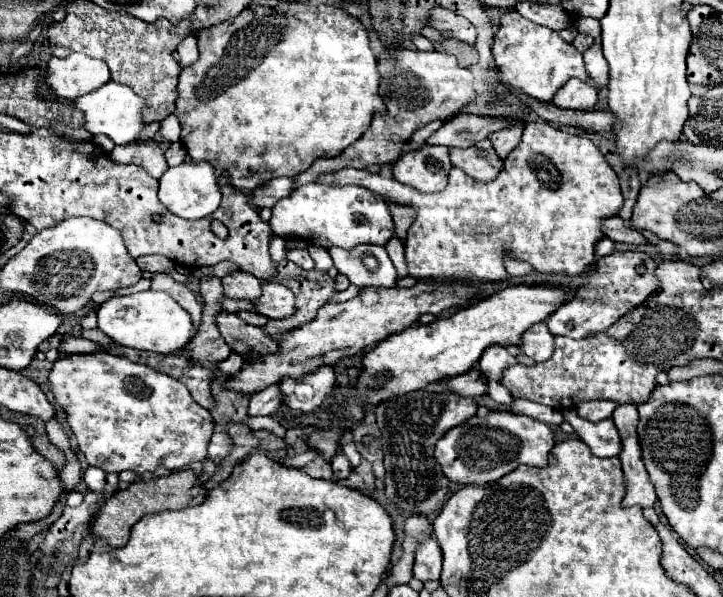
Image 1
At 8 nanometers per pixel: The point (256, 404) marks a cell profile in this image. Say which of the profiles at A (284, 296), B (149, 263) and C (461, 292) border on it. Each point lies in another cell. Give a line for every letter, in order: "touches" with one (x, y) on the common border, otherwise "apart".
A: apart
B: apart
C: touches (265, 387)

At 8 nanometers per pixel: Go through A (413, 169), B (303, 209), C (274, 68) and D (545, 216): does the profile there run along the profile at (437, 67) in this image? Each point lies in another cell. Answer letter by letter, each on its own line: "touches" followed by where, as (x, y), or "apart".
A: touches (399, 155)
B: touches (305, 184)
C: touches (365, 131)
D: touches (340, 169)

